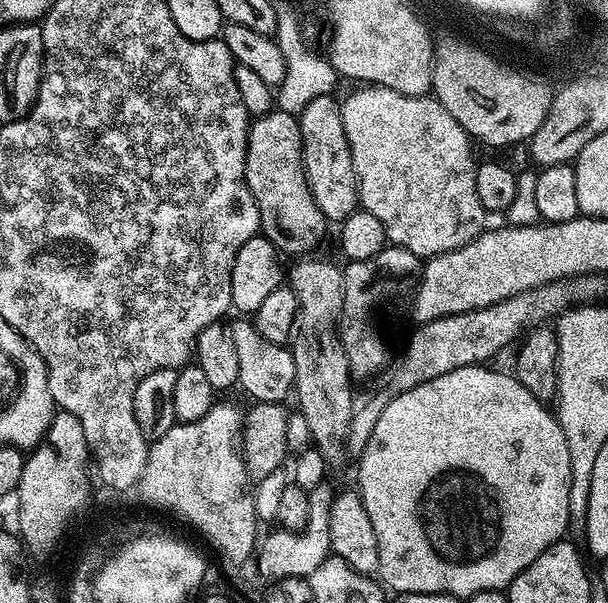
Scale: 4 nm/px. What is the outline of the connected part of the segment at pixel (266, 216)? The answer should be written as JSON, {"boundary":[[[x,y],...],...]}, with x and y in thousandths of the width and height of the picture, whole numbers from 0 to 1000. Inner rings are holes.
{"boundary":[[[451,179],[431,196],[416,196],[406,232],[403,297],[426,345],[428,386],[464,423],[508,425],[535,395],[538,365],[512,325],[495,244],[495,206],[487,189]]]}

